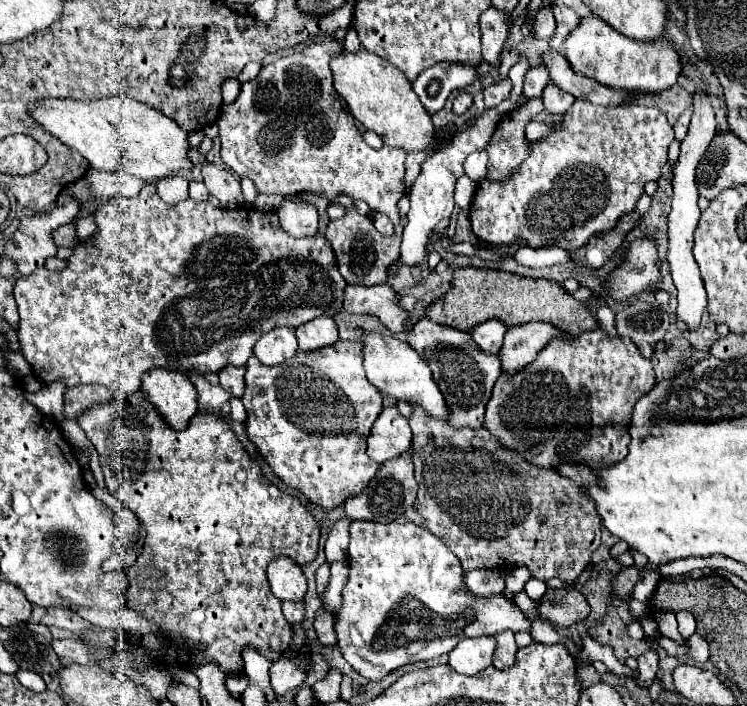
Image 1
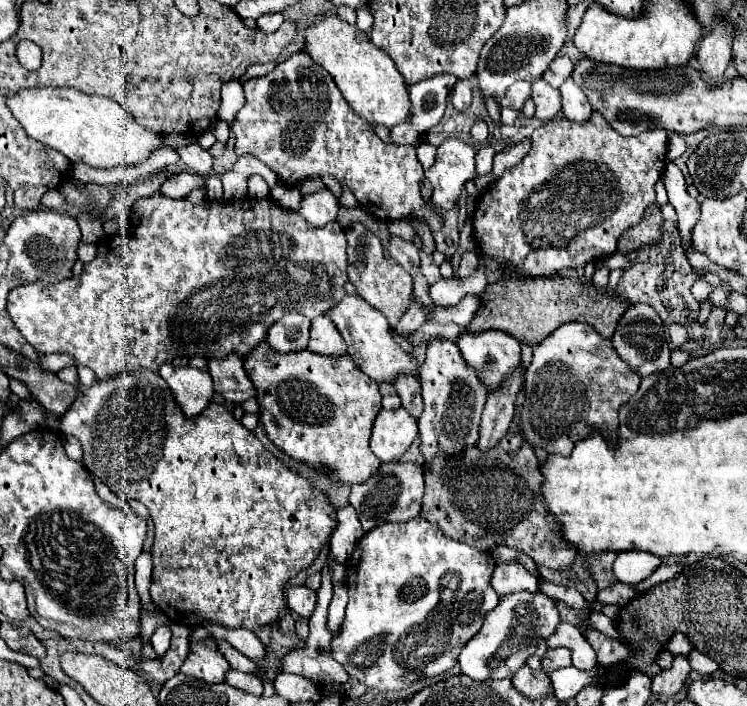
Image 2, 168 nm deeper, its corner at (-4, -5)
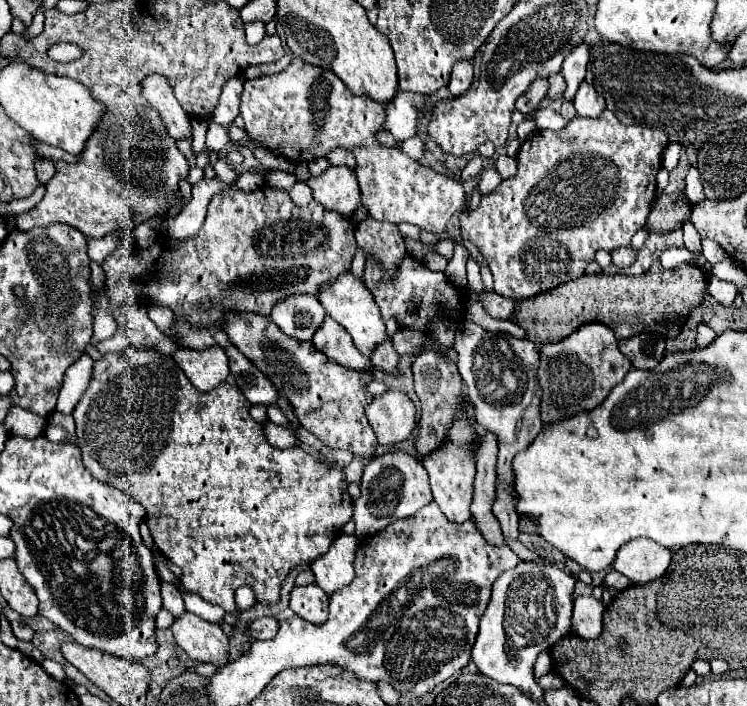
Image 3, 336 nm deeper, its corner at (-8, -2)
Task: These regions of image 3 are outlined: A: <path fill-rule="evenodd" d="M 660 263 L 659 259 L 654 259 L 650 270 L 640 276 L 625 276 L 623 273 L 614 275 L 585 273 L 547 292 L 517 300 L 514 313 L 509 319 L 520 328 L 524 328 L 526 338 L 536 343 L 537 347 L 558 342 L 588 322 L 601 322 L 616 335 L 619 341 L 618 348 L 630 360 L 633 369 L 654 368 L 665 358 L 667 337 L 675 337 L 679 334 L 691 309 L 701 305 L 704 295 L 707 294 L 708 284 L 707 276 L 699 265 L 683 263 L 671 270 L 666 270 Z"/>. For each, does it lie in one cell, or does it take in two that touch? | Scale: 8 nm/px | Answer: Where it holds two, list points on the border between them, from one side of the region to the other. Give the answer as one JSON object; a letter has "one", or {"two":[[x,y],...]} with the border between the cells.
{"A":{"two":[[666,337],[661,332],[655,330],[643,330],[623,337],[619,341]]}}

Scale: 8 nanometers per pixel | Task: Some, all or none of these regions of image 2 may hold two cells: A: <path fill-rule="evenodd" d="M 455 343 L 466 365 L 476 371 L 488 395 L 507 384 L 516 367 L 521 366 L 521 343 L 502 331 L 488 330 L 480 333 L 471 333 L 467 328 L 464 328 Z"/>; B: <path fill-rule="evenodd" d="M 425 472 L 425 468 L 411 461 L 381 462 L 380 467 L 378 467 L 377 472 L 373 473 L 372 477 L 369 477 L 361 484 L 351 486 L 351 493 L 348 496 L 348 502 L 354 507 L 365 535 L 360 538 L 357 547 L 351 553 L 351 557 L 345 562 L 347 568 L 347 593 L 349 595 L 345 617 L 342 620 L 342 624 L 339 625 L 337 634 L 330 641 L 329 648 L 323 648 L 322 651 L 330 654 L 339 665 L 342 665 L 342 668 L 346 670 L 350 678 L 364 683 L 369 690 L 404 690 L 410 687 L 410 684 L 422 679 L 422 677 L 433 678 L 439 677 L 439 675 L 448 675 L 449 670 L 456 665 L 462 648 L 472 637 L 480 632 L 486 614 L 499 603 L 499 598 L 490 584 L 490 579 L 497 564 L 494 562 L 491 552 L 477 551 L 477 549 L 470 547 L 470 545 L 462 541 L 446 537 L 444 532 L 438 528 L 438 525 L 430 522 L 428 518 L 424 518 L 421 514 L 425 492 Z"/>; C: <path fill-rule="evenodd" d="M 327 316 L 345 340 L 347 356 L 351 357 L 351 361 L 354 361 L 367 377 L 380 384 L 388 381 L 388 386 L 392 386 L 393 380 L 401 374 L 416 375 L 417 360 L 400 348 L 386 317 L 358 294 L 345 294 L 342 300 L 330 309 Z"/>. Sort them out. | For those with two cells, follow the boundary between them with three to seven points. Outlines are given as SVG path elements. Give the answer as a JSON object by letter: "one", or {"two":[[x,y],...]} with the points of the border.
{"A":"one","B":{"two":[[420,514],[401,522],[385,522],[376,525],[365,533]]},"C":"one"}

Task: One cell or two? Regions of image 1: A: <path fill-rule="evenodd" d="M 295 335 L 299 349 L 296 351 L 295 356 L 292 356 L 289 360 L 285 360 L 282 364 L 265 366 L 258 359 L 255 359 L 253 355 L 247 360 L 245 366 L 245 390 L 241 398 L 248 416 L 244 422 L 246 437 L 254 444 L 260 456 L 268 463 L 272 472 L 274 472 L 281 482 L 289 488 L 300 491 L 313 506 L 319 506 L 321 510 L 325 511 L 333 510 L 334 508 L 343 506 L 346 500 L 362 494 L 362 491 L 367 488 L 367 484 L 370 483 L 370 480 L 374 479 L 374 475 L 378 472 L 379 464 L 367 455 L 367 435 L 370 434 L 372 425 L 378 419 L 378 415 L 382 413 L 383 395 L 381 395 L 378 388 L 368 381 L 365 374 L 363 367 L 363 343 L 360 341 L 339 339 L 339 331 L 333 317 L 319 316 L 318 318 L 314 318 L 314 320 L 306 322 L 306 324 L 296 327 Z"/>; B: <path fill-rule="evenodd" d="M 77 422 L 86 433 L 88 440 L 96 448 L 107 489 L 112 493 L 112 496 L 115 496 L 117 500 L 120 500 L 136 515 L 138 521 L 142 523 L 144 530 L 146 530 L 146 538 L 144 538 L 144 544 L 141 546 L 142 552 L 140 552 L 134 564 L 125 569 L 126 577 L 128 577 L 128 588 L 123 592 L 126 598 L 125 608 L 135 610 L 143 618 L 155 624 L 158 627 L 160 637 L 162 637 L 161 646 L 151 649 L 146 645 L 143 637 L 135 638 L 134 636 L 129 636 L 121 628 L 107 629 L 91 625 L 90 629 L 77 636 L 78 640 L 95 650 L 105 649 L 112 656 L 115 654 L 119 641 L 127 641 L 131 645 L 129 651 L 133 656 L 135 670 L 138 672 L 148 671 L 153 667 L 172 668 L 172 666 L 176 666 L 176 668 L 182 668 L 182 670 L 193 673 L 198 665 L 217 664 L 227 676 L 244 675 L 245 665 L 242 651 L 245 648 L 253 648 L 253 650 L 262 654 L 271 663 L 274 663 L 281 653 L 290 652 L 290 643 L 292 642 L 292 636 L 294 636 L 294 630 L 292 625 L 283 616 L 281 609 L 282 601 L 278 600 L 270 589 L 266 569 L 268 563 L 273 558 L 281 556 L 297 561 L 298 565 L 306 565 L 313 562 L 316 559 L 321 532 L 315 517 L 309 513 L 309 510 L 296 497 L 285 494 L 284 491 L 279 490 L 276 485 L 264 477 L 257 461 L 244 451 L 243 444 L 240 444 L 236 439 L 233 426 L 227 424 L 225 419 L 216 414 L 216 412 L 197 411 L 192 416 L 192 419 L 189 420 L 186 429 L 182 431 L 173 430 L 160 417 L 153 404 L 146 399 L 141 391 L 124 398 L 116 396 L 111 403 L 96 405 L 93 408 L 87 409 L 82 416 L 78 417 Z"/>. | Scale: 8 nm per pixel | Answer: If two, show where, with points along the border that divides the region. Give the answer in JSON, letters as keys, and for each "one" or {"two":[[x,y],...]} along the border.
{"A":{"two":[[339,340],[318,349],[299,349]]},"B":"one"}

